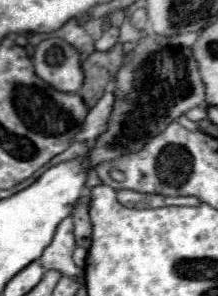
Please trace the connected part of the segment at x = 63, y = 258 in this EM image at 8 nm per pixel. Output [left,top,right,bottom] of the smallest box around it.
[41,216,83,278]

